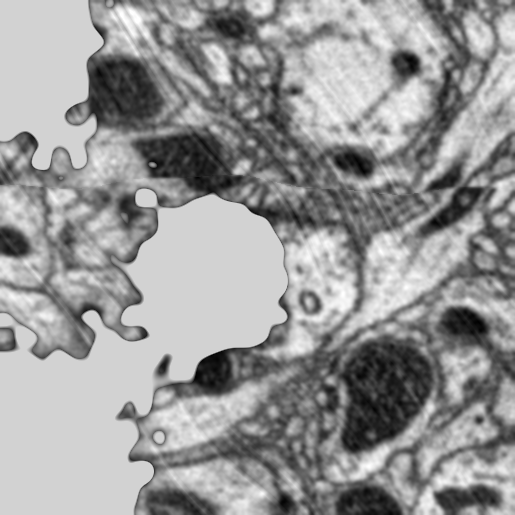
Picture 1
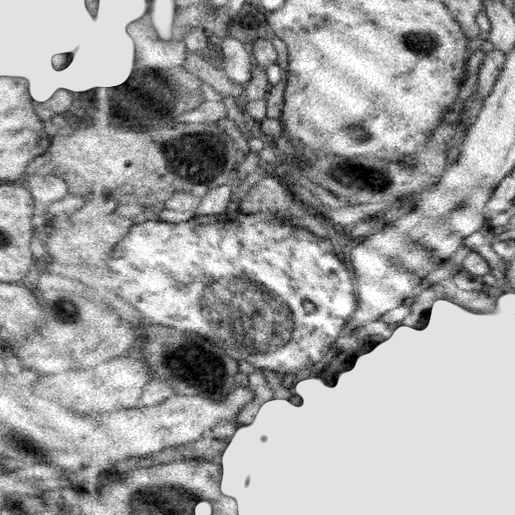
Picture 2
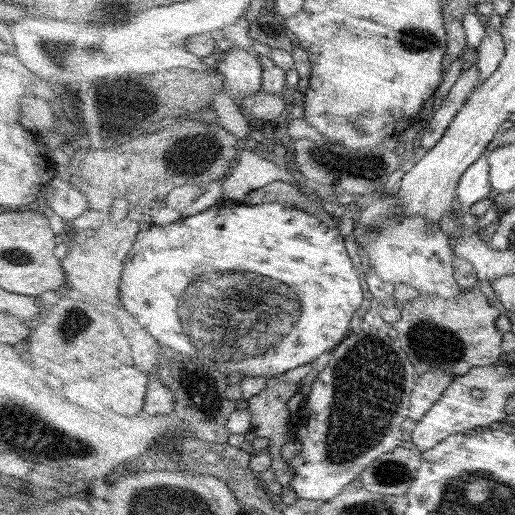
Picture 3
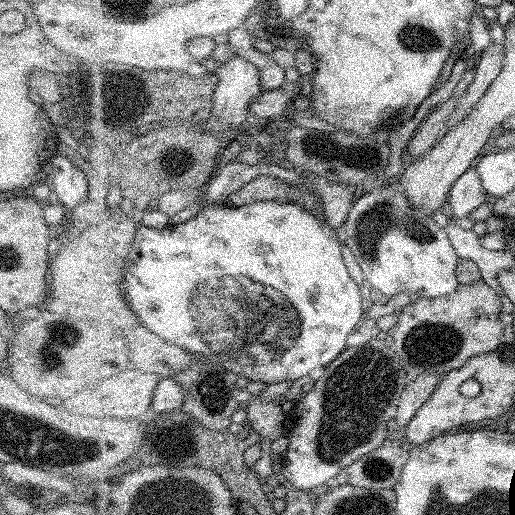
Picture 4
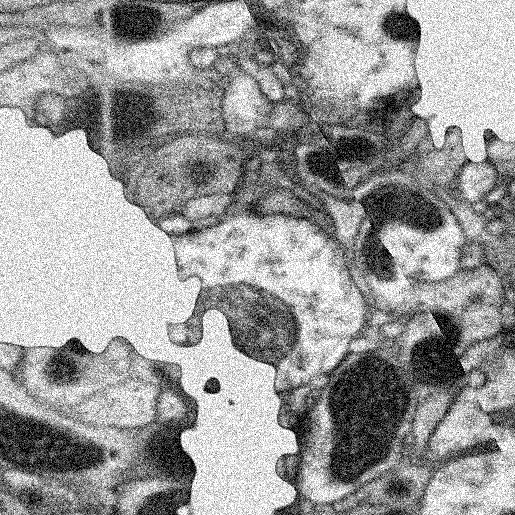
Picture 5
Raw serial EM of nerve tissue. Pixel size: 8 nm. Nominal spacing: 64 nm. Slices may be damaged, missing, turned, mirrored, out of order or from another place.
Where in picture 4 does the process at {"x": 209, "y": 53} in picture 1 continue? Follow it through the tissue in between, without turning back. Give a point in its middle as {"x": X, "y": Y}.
{"x": 238, "y": 88}

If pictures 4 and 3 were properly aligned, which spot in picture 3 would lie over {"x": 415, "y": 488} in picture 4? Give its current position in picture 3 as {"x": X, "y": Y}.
{"x": 431, "y": 487}

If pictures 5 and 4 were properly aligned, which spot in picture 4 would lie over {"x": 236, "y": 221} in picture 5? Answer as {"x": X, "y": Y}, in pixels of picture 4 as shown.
{"x": 210, "y": 213}

